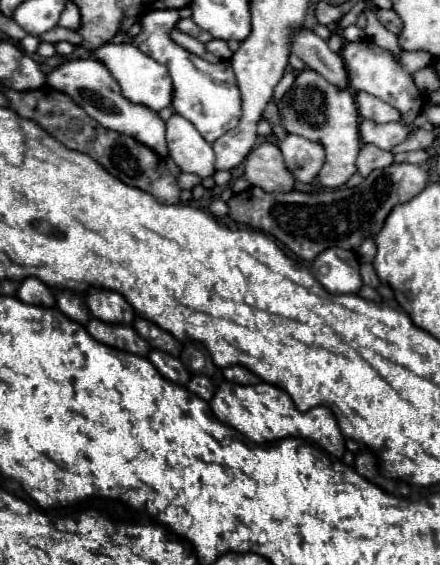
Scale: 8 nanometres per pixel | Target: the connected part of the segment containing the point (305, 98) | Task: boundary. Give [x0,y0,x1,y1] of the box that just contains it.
[276,69,360,189]

